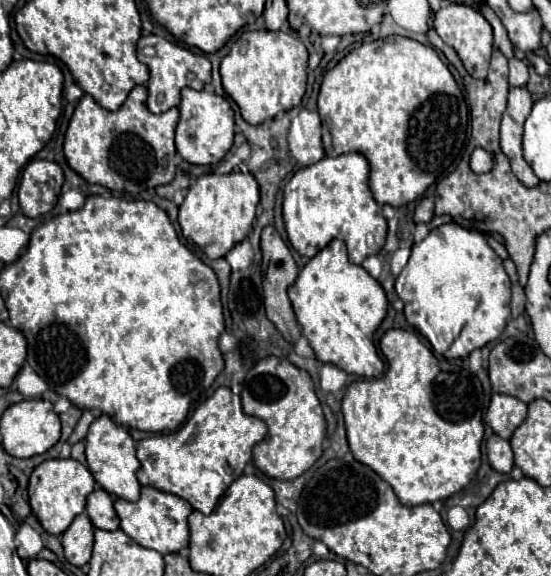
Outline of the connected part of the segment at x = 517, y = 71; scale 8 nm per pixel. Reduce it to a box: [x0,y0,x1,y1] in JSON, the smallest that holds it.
[510,57,528,87]

